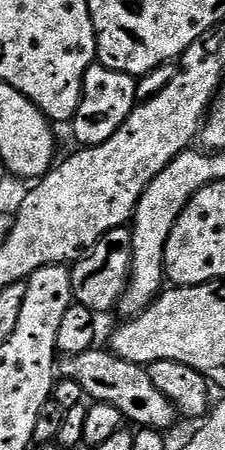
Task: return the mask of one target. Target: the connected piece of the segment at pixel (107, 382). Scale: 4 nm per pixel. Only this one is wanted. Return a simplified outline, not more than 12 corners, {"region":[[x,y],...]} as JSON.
{"region":[[93,347],[58,373],[125,422],[168,431],[176,408],[147,368]]}

